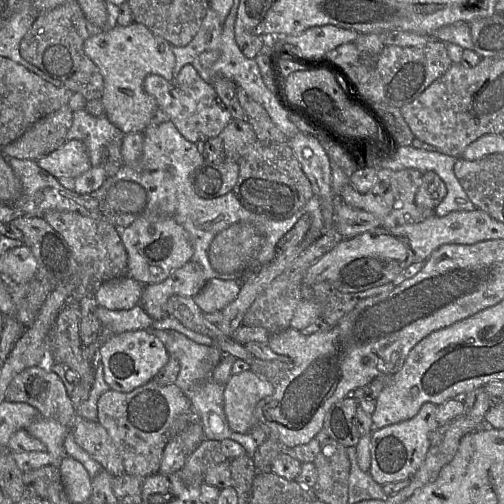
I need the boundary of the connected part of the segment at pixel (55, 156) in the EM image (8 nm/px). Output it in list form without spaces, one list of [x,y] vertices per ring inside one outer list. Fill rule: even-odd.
[[[80,140],[66,141],[52,153],[36,160],[36,163],[56,179],[75,179],[92,167],[87,148]]]

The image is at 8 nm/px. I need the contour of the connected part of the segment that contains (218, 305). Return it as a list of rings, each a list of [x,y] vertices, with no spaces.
[[[213,278],[193,299],[203,313],[222,311],[236,299],[240,287],[240,281]]]

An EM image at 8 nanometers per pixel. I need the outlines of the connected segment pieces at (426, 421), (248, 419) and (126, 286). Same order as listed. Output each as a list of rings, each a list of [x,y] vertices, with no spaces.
[[[431,402],[424,403],[419,412],[411,419],[392,424],[381,429],[374,429],[371,433],[371,464],[369,473],[379,485],[409,480],[424,462],[431,445],[431,434],[439,427],[436,420],[437,405]]]
[[[252,370],[231,374],[224,385],[224,412],[230,429],[246,434],[258,425],[255,408],[259,401],[273,394],[275,385]]]
[[[130,276],[102,282],[96,286],[95,298],[108,310],[130,310],[140,305],[144,286]]]

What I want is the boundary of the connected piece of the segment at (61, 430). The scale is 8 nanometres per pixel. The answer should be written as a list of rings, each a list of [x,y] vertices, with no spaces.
[[[40,417],[27,428],[27,431],[46,446],[52,466],[60,467],[66,457],[64,442],[69,429],[54,419]]]

